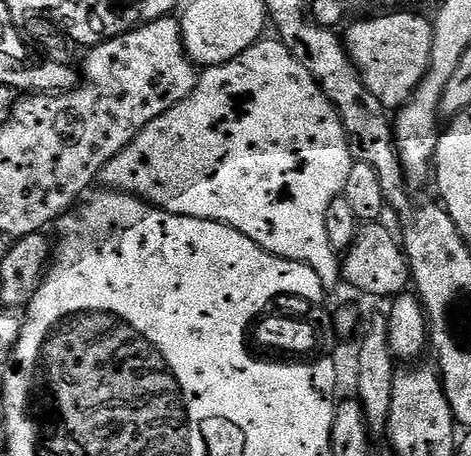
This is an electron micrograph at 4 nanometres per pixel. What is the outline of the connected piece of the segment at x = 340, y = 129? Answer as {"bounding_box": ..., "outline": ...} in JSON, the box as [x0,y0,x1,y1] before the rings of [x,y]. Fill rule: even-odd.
{"bounding_box":[100,39,356,290],"outline":[[[260,39],[250,49],[244,50],[238,57],[224,62],[223,65],[207,67],[199,75],[198,85],[194,87],[192,94],[188,94],[188,98],[184,98],[184,102],[172,106],[172,110],[160,114],[160,118],[148,122],[148,126],[144,126],[144,130],[140,130],[140,134],[136,134],[136,138],[131,144],[124,146],[124,150],[120,150],[120,154],[116,154],[116,158],[112,158],[112,162],[108,162],[102,167],[100,180],[101,183],[106,183],[103,185],[107,189],[126,192],[129,196],[139,196],[154,208],[164,210],[168,214],[187,216],[188,218],[204,218],[232,226],[232,230],[240,230],[240,234],[244,234],[244,238],[252,238],[252,242],[256,242],[256,246],[260,246],[268,254],[292,262],[300,262],[304,266],[312,266],[312,270],[316,270],[316,274],[320,278],[323,289],[330,290],[340,284],[342,270],[339,253],[335,252],[332,242],[328,242],[328,230],[324,223],[324,217],[328,215],[328,206],[332,206],[334,199],[342,195],[344,182],[348,182],[348,173],[352,171],[352,166],[356,161],[349,153],[350,147],[346,131],[342,120],[338,117],[338,111],[334,109],[333,102],[322,93],[322,87],[314,81],[308,69],[301,66],[296,58],[292,58],[292,54],[283,46],[281,40],[268,39]],[[330,148],[334,152],[342,151],[338,160],[336,157],[330,156]]]}

